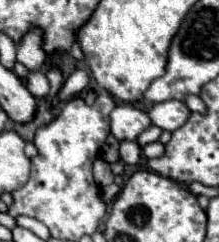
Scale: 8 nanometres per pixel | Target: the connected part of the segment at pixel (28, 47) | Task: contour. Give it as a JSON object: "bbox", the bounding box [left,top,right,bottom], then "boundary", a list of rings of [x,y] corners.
{"bbox":[17,27,47,71],"boundary":[[[31,27],[21,41],[17,41],[17,59],[29,59],[29,71],[41,69],[47,53],[43,49],[43,31],[39,27]]]}

